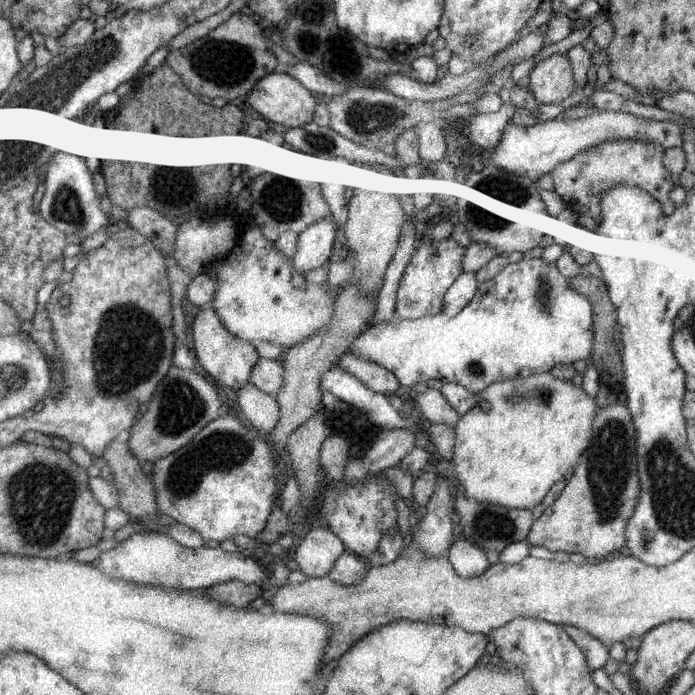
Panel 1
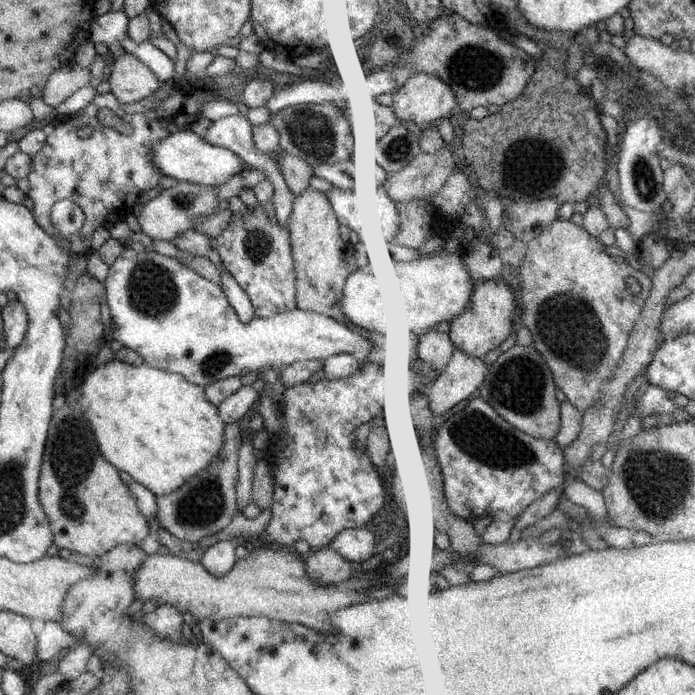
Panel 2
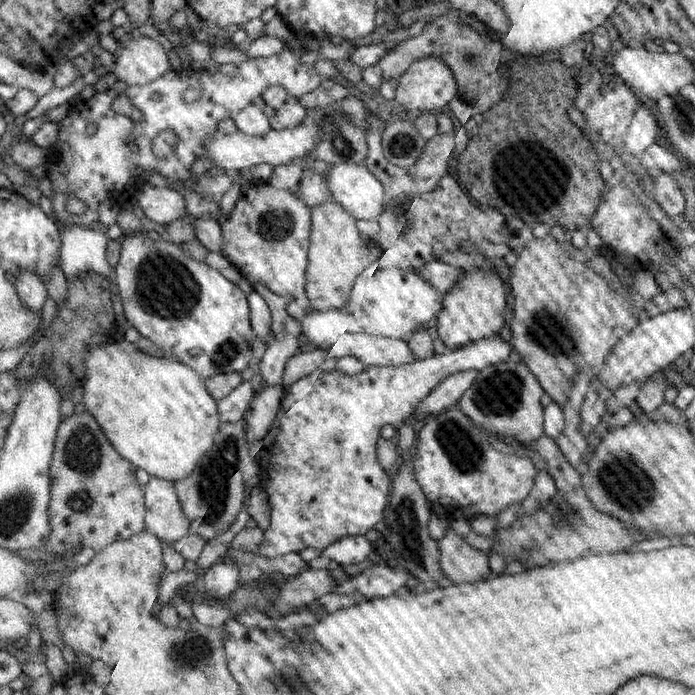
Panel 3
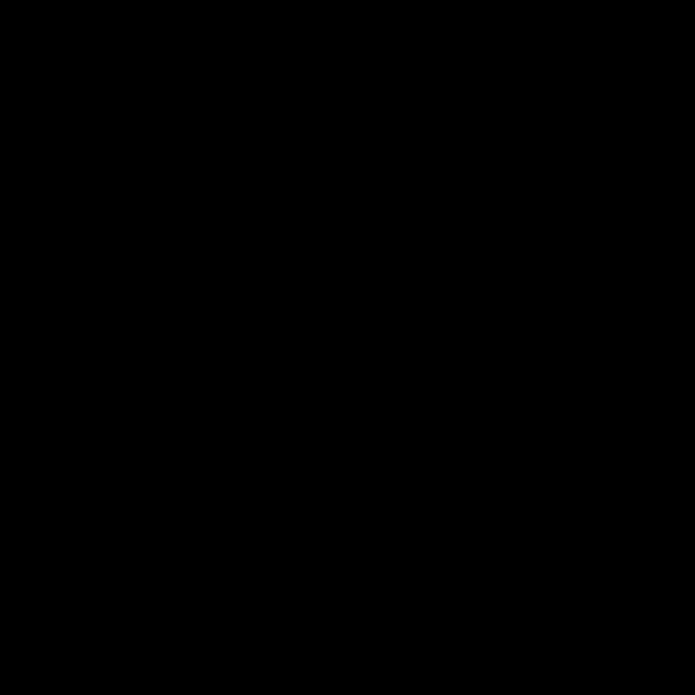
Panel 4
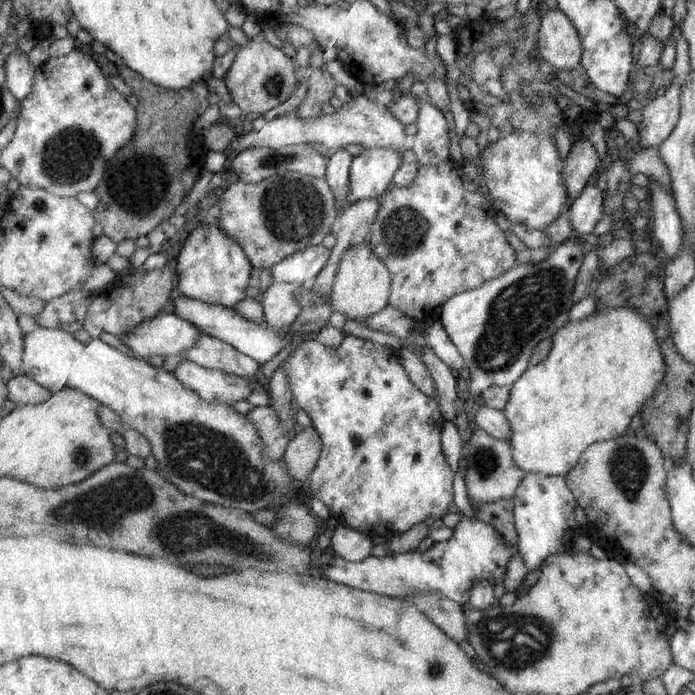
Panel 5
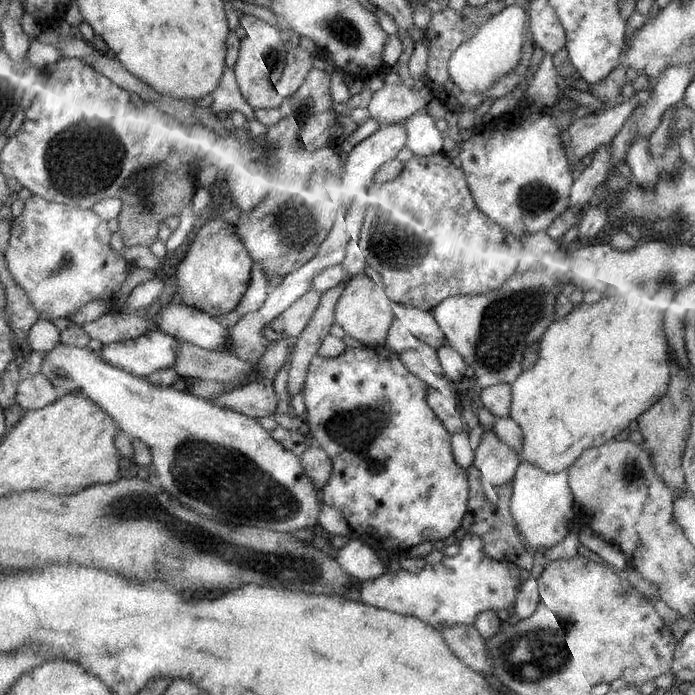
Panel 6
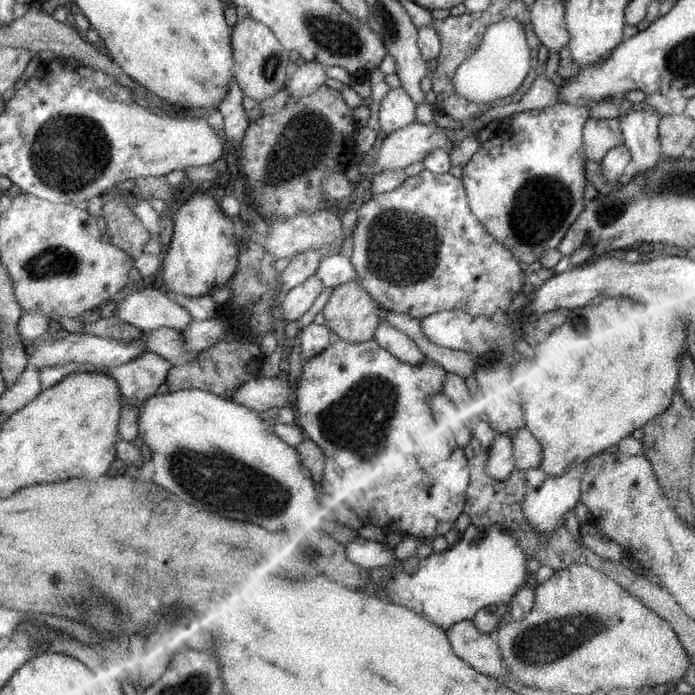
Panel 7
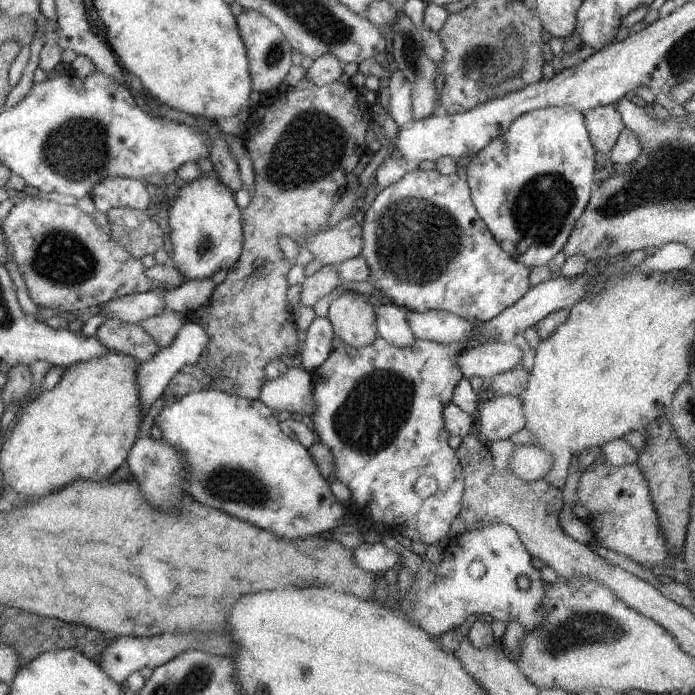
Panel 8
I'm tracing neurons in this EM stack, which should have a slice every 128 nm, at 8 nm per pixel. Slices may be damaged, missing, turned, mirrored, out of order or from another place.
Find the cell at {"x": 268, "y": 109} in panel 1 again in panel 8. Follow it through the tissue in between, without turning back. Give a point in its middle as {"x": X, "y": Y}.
{"x": 269, "y": 54}

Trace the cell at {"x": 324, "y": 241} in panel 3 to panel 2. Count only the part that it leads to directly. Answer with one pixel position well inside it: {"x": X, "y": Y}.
{"x": 322, "y": 261}

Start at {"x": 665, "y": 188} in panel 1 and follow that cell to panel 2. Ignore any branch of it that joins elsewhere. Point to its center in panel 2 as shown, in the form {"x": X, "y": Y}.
{"x": 105, "y": 175}

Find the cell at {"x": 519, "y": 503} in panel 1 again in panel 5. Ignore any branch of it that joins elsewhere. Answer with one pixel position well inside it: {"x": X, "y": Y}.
{"x": 601, "y": 371}

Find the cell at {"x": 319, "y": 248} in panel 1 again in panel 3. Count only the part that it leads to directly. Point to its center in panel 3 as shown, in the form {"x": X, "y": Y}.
{"x": 353, "y": 186}

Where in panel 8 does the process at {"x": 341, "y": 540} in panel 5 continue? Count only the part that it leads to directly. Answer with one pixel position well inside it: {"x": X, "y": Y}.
{"x": 374, "y": 558}

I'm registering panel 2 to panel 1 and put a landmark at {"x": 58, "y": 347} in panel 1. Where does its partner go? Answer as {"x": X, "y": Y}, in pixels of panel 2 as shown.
{"x": 643, "y": 336}

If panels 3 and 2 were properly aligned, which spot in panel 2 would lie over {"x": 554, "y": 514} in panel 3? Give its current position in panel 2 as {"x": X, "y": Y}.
{"x": 572, "y": 504}

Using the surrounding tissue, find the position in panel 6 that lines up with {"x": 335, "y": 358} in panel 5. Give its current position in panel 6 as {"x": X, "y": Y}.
{"x": 339, "y": 374}

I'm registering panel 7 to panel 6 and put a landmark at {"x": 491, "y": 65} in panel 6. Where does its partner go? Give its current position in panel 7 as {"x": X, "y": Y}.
{"x": 494, "y": 78}

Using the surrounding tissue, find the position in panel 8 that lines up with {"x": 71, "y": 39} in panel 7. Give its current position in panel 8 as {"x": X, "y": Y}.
{"x": 76, "y": 36}

